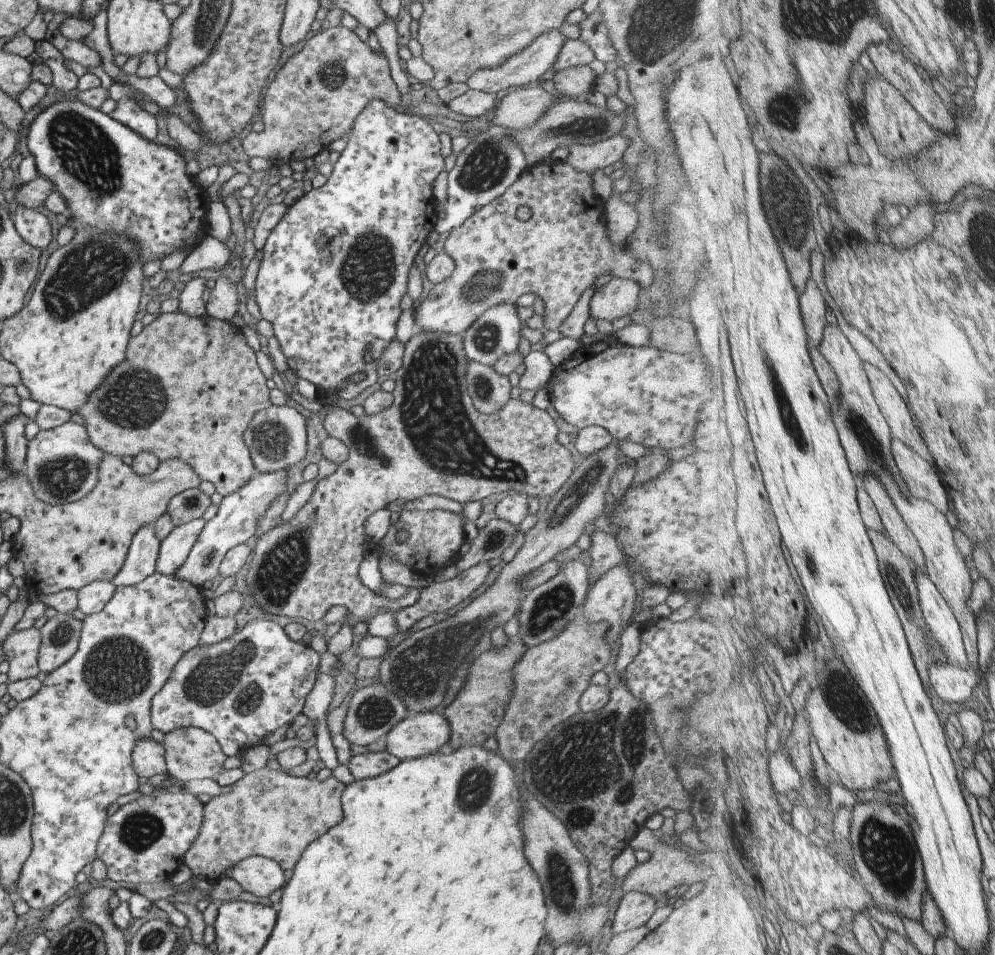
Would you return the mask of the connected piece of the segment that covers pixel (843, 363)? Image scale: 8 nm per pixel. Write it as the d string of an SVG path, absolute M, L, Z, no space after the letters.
M838 324L827 326L825 338L820 346L823 356L829 360L831 368L837 372L839 382L841 382L841 390L843 390L841 398L835 402L831 401L831 408L833 408L833 420L837 424L841 444L844 445L845 452L848 453L853 474L856 475L858 481L863 480L862 477L865 474L871 474L871 476L879 478L879 482L887 488L891 500L899 508L903 520L913 531L923 549L925 564L931 580L937 584L937 588L943 593L945 600L959 620L970 660L969 667L978 670L979 648L977 648L977 628L975 626L977 615L973 616L967 606L967 600L973 596L973 574L953 540L954 522L952 517L950 514L941 512L929 500L917 498L909 490L893 454L891 430L889 430L887 420L885 420L881 408L877 406L877 400L871 391L871 384L869 384L869 378L865 372L865 362L859 358L859 354L849 344L847 336L841 332Z

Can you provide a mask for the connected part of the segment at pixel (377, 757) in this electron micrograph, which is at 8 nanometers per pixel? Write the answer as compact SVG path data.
M387 751L352 756L347 762L347 768L354 779L375 778L399 764L399 758Z

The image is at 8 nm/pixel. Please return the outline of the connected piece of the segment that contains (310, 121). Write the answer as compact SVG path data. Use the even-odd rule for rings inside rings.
M341 25L321 29L307 39L301 50L287 58L266 87L260 96L259 113L256 117L261 120L263 129L256 133L244 132L240 137L240 145L247 159L261 157L270 160L272 164L323 156L331 142L347 136L353 120L371 100L381 100L394 110L401 106L401 96L393 82L384 53L372 51L351 29Z

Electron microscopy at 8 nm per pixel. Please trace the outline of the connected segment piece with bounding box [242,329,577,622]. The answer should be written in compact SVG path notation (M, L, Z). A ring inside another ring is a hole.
M414 329L411 337L404 344L401 366L399 366L399 370L393 375L395 386L392 390L392 401L385 410L377 412L377 414L363 414L363 416L356 417L349 410L342 409L340 406L333 407L333 405L330 405L330 408L325 409L326 413L322 422L323 430L327 434L327 437L337 438L339 442L345 444L347 458L337 466L336 471L330 477L317 482L317 488L313 490L313 494L311 494L309 500L299 508L296 514L287 521L284 520L280 525L274 526L272 529L263 533L251 550L251 556L245 562L242 572L245 574L243 576L244 583L253 598L254 604L261 610L275 616L303 618L303 620L315 622L323 620L325 612L335 605L345 606L349 613L363 621L379 615L379 612L387 613L389 610L395 611L409 607L417 600L417 594L419 594L421 587L409 588L405 596L397 600L389 600L388 598L377 596L357 580L357 570L361 560L363 560L363 554L366 552L365 542L367 540L363 538L363 524L369 515L377 512L379 509L385 509L389 503L403 503L427 494L441 496L459 502L461 505L467 504L468 502L481 501L484 497L486 498L498 492L507 492L509 489L515 490L515 492L521 495L527 493L527 496L531 498L541 498L541 496L555 494L555 491L569 478L577 463L571 452L557 441L557 434L559 432L557 431L555 422L553 422L547 412L537 409L531 403L523 402L519 398L510 398L504 404L503 410L497 411L496 414L481 414L473 406L469 394L466 391L465 364L467 364L467 358L463 354L463 348L461 348L461 335L455 334L453 336L453 334L443 334L443 332L419 332Z

